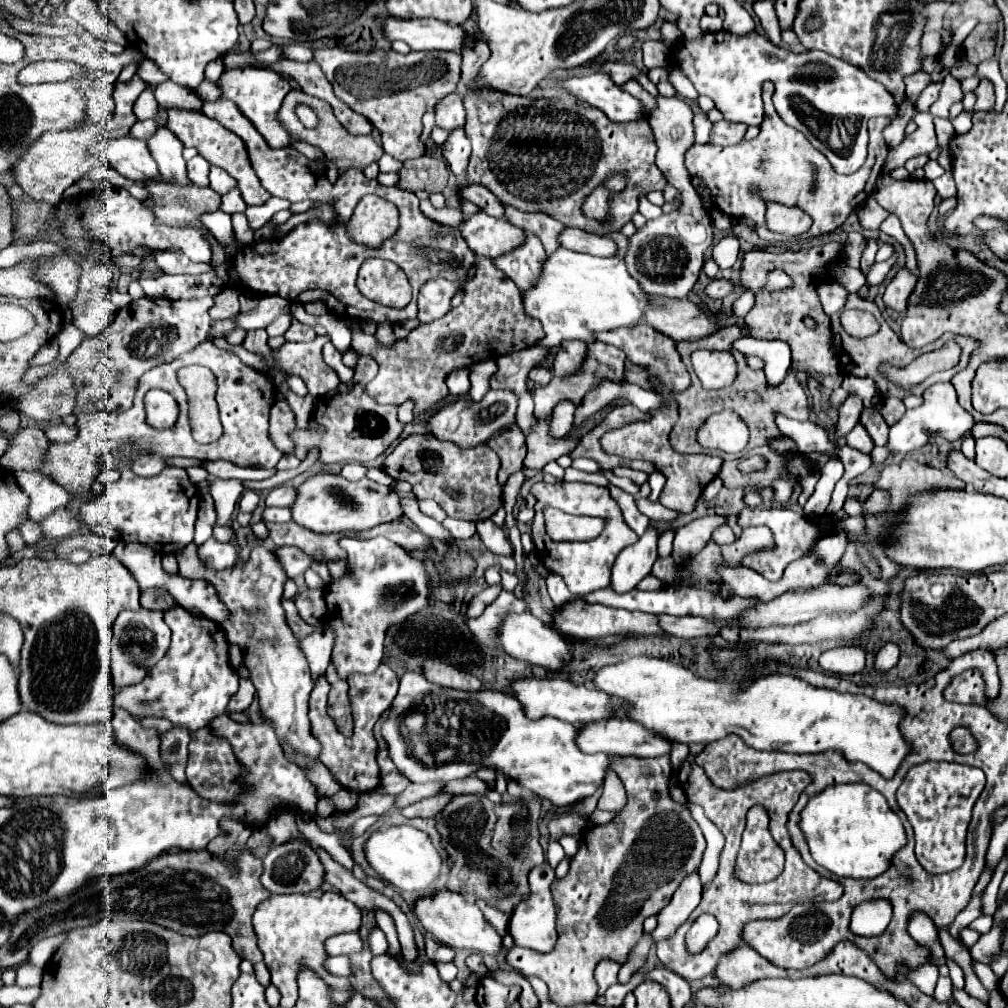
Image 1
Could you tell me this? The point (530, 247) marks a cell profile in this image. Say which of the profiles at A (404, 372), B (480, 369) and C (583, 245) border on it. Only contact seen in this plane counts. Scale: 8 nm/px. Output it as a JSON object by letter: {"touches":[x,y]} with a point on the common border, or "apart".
{"A":{"touches":[505,274]},"B":"apart","C":"apart"}

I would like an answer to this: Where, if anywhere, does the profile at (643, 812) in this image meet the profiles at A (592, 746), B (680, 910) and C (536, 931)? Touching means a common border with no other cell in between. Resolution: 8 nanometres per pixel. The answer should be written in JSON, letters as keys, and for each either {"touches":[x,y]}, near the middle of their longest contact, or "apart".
{"A":{"touches":[640,756]},"B":{"touches":[674,892]},"C":{"touches":[555,926]}}

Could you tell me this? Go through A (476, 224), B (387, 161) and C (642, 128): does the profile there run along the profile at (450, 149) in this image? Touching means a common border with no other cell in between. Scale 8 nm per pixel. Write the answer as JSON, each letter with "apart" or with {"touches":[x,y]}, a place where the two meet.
{"A":"apart","B":"apart","C":{"touches":[470,155]}}

